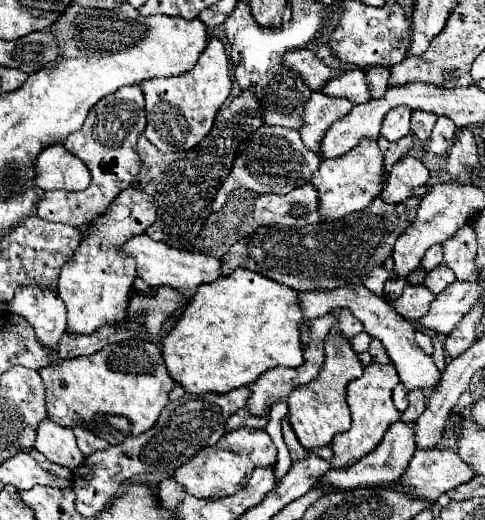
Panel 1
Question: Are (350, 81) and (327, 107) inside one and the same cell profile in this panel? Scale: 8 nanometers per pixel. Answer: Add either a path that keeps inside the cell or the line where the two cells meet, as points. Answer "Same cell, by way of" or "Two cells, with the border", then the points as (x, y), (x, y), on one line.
Two cells, with the border (321, 89), (325, 94), (328, 94), (328, 97), (348, 98), (349, 100), (351, 100), (351, 102), (354, 102), (356, 105)

